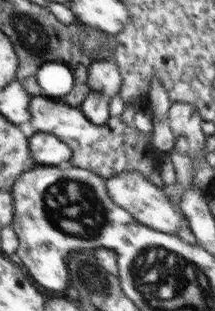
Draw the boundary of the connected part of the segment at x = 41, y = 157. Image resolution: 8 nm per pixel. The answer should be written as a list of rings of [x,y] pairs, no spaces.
[[[32,132],[27,134],[31,156],[36,163],[61,167],[73,159],[73,150],[51,133]]]

